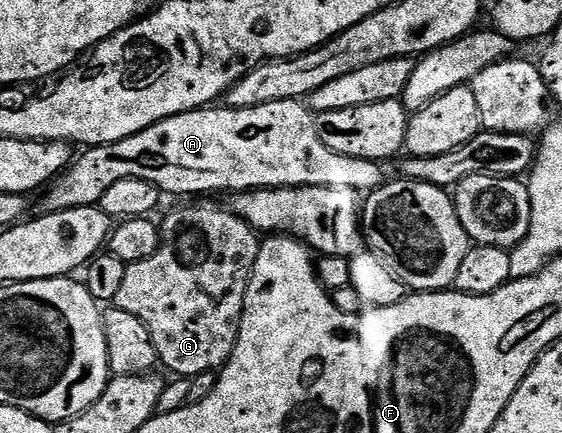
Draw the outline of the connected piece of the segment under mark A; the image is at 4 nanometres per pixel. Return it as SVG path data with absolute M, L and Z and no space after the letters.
M290 98L240 110L215 109L219 108L190 110L161 120L125 140L84 149L83 155L80 158L78 155L42 195L42 213L52 214L69 208L98 206L101 196L105 196L105 192L109 192L109 188L113 188L117 180L130 178L145 180L158 186L164 195L195 194L191 196L215 196L211 194L218 190L275 190L279 186L353 188L360 192L374 192L388 181L389 175L382 170L384 167L380 163L333 152L333 148L329 148L325 140L321 140L315 123L316 115L302 101Z

